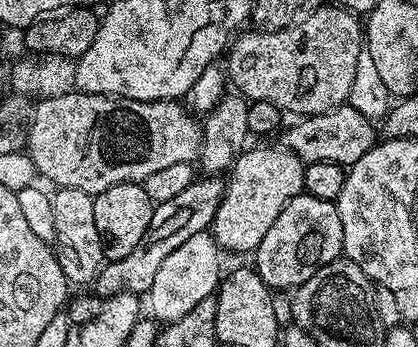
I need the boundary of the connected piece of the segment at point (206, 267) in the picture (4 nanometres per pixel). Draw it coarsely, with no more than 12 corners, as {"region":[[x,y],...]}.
{"region":[[193,233],[161,262],[145,295],[169,324],[214,295],[221,248]]}

